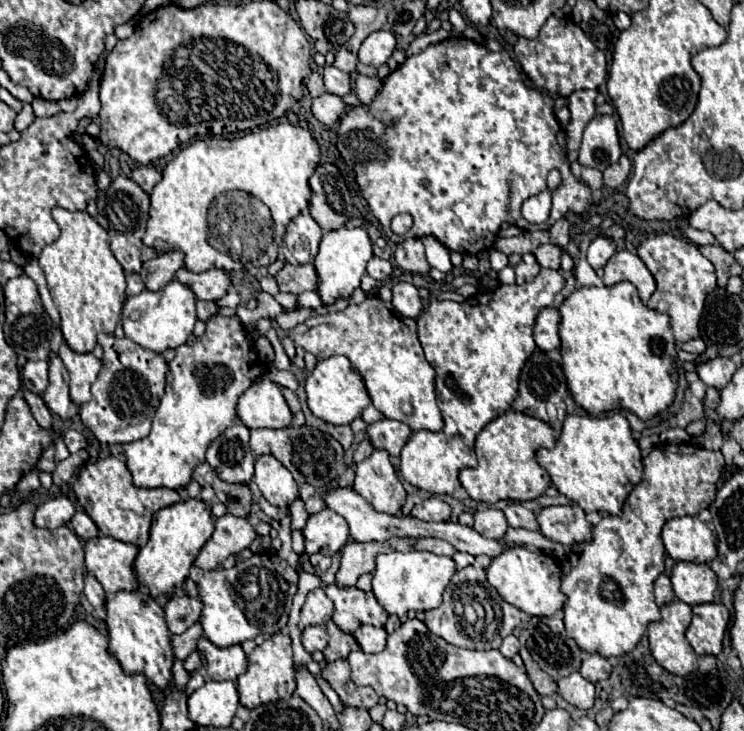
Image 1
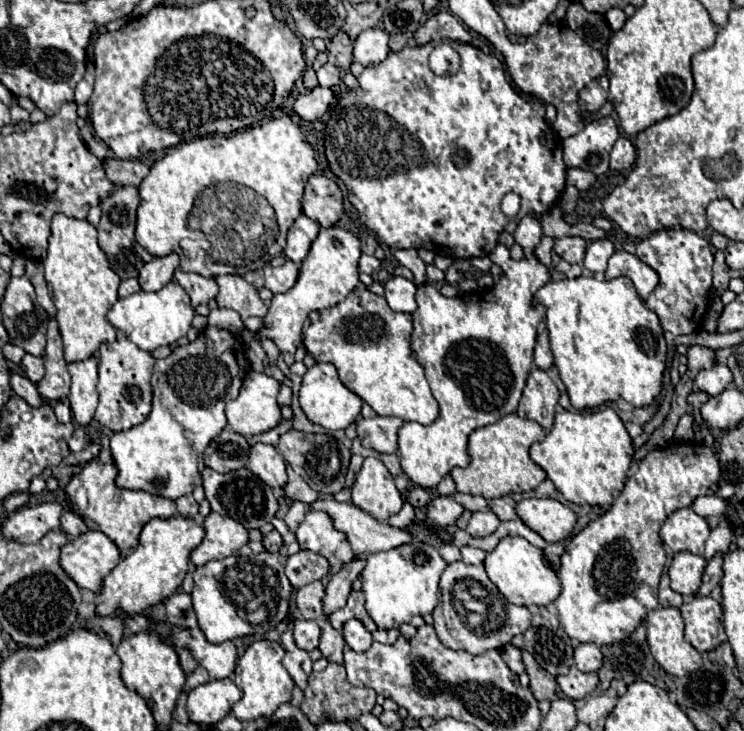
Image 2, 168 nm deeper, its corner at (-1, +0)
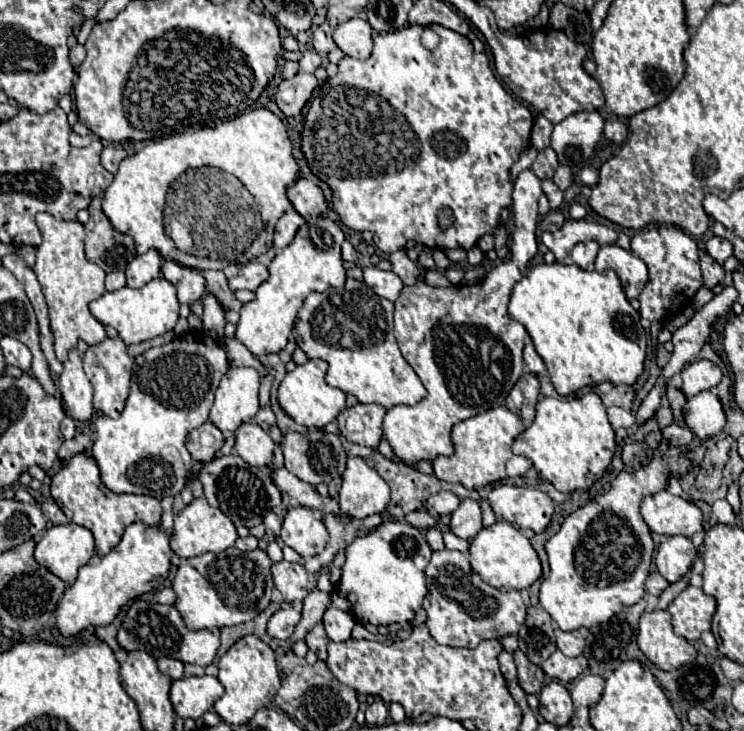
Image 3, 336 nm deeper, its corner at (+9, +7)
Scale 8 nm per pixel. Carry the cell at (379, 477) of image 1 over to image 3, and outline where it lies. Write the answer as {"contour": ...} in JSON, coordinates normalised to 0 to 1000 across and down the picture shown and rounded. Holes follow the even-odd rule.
{"contour":[[[473,625],[460,647],[460,669],[454,691],[470,710],[489,710],[495,705],[516,702],[524,688],[524,666],[519,658],[492,636],[489,628]]]}

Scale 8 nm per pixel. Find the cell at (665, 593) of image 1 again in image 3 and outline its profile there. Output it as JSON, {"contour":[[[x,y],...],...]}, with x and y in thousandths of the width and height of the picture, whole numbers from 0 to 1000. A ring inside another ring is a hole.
{"contour":[[[884,781],[874,784],[874,789],[868,792],[868,806],[871,806],[871,811],[874,811],[874,814],[882,814],[882,817],[884,817],[898,800],[901,800],[901,798],[898,798]]]}

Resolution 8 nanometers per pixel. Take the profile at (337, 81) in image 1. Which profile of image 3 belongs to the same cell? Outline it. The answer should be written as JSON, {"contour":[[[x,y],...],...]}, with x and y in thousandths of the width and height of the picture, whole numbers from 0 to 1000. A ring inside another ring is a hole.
{"contour":[[[422,67],[406,70],[406,78],[403,78],[403,94],[406,94],[409,100],[422,100],[422,94],[430,92],[430,89],[433,89],[433,81],[430,81],[430,75],[427,75]]]}

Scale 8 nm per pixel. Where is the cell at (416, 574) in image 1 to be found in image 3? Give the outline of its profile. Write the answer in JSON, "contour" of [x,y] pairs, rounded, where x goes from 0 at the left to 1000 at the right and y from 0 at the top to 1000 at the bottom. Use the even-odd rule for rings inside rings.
{"contour":[[[516,710],[503,726],[476,737],[462,751],[465,767],[454,808],[470,822],[478,847],[487,852],[500,852],[505,858],[548,852],[567,830],[567,819],[575,811],[570,776],[575,773],[578,759],[581,751],[559,721]]]}

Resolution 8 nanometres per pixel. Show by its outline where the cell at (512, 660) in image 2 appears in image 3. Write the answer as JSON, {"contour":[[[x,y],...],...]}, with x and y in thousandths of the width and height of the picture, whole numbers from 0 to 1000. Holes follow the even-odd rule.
{"contour":[[[675,891],[669,902],[672,902],[672,918],[675,918],[677,929],[680,929],[680,932],[685,932],[685,929],[694,929],[694,910],[691,910],[691,902],[688,902],[688,896],[685,896],[683,891]]]}

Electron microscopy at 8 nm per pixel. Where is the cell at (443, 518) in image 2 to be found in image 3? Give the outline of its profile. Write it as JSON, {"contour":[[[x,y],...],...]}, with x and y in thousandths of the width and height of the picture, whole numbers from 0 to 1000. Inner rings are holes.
{"contour":[[[591,672],[573,685],[573,696],[578,705],[605,705],[608,699],[616,696],[616,691],[618,691],[618,680],[613,680],[605,672]]]}

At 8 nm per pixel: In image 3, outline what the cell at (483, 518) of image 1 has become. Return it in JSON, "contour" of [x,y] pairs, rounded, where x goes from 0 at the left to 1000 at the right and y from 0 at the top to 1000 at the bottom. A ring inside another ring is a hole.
{"contour":[[[621,683],[618,694],[608,702],[605,726],[616,732],[618,737],[632,740],[645,724],[648,724],[648,699],[645,699],[642,685]]]}

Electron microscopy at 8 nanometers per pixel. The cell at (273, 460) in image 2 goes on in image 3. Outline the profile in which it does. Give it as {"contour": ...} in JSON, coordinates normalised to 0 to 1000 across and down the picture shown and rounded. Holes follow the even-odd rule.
{"contour":[[[325,579],[317,587],[317,620],[336,636],[341,639],[358,639],[366,636],[366,617],[368,617],[368,603],[363,595],[347,581],[347,579]]]}

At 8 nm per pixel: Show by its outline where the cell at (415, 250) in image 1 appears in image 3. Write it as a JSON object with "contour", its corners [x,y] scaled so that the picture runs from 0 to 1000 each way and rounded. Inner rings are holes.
{"contour":[[[543,341],[527,346],[522,357],[527,360],[527,371],[540,382],[543,390],[556,390],[556,384],[562,384],[562,376],[565,376],[562,363],[546,352]]]}

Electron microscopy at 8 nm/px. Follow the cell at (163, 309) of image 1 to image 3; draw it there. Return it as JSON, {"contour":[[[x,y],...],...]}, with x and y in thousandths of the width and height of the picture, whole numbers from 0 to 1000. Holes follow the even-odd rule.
{"contour":[[[212,379],[202,387],[196,387],[191,395],[175,395],[164,393],[151,401],[140,401],[137,406],[126,409],[121,417],[124,431],[140,445],[140,447],[153,447],[161,458],[161,464],[169,472],[188,469],[196,464],[207,464],[212,458],[220,458],[223,453],[234,450],[239,442],[239,409],[237,409],[237,395],[228,384],[220,379]]]}

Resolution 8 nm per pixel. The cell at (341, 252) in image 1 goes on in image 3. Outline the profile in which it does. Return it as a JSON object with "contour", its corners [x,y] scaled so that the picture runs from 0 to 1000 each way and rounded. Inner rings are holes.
{"contour":[[[427,297],[419,305],[409,305],[395,330],[379,341],[360,363],[363,379],[341,398],[341,409],[323,423],[323,439],[317,445],[317,464],[333,475],[336,483],[358,486],[376,483],[390,461],[401,423],[417,398],[435,401],[444,393],[460,393],[465,368],[460,363],[457,335],[462,330],[460,313],[441,297]]]}

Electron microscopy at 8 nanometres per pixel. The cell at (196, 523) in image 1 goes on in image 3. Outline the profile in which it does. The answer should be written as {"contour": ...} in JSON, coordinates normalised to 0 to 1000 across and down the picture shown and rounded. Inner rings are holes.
{"contour":[[[180,715],[167,726],[164,740],[145,759],[128,759],[116,773],[108,776],[102,795],[89,806],[89,811],[78,822],[78,866],[83,871],[102,871],[118,855],[142,858],[159,841],[164,828],[191,811],[212,806],[228,781],[231,751],[226,746],[226,737],[228,729],[220,729],[215,721]]]}

